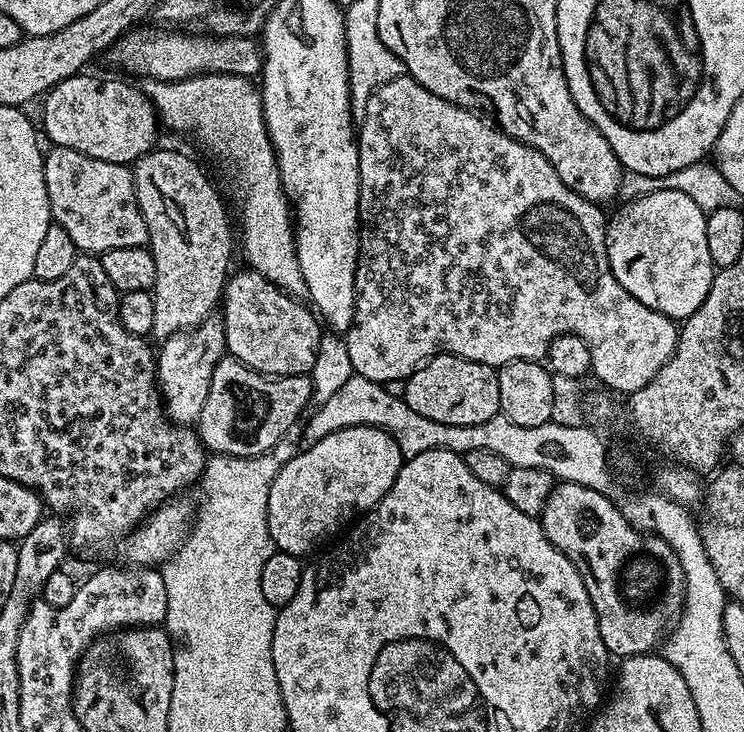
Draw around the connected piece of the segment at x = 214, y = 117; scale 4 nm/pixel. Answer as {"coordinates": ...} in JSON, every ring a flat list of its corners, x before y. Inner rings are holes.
{"coordinates":[[206,72,202,76,192,76,189,80,148,80,145,85,142,91,155,106,159,123,163,127,165,124,170,131,197,140,202,147,209,148,216,156,231,158,236,168,236,184,240,187,240,200,244,203,244,254,248,258,247,267,274,282,292,299,307,301,306,278,302,278,302,266,298,266,294,220,290,215,288,197,280,185,276,151,272,149,266,130,264,103,260,97,259,87,249,77,232,76,229,72]]}

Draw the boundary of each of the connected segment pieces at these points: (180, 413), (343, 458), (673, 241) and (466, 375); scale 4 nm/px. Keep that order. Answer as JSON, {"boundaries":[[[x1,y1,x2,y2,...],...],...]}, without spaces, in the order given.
{"boundaries":[[[216,314,210,315,198,327,169,336,159,347,156,357,156,379,162,397,163,411,169,420,177,424,195,425,202,414,206,394,210,394,210,382,214,378,214,366,218,366,218,362,225,359,226,356,226,334,224,333,223,319]],[[377,426,346,427,330,433,312,448,299,451,271,484,270,498,267,499,267,524,273,547,291,556,305,557,342,524,351,523,359,514,373,508,389,492,403,461,397,442]],[[658,190,656,193,646,194,638,197,636,200,629,200,619,205,621,208,617,210,606,224,608,234,608,261,610,262,610,270,614,274,614,278,618,278,618,282,628,291,634,298,638,298,638,302,642,302,642,306,650,306,650,310,658,310,664,316,670,319,683,322,687,320,690,314,694,314,694,310,698,310,698,306,702,306,702,302,706,298,706,294,712,285,712,277,714,275,714,265,710,258,710,246,706,242,706,222,708,217,706,212,698,206,694,199,688,197,678,190]],[[441,354,424,361,407,379,403,400,410,410,434,422,450,426,474,426,494,418,500,412,497,369,482,362,470,362,461,356]]]}

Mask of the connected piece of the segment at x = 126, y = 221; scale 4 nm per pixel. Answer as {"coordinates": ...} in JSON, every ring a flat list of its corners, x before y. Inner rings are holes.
{"coordinates":[[52,146,49,149,44,152,44,172,52,219,55,224,62,226,62,230,66,230,66,234,70,234,70,238,74,238,76,249,84,254,99,254,125,246,147,245,146,218,142,218,142,210,138,206,136,177,129,165,102,162,69,148]]}

